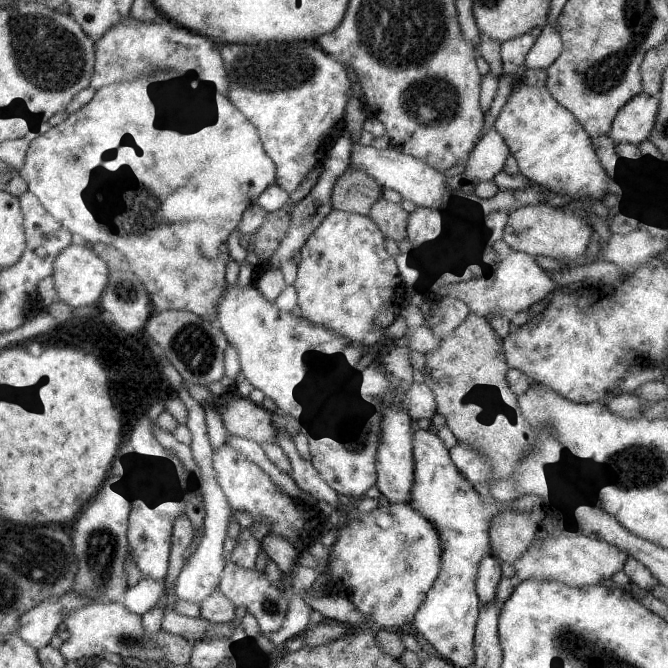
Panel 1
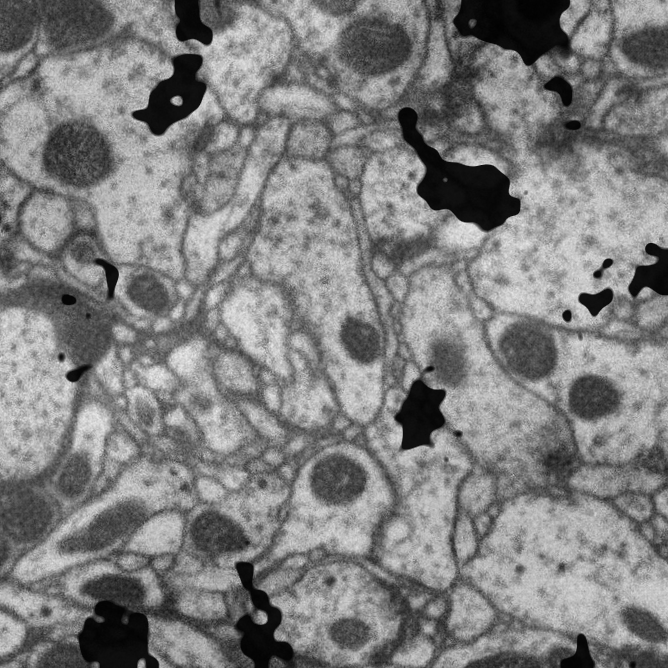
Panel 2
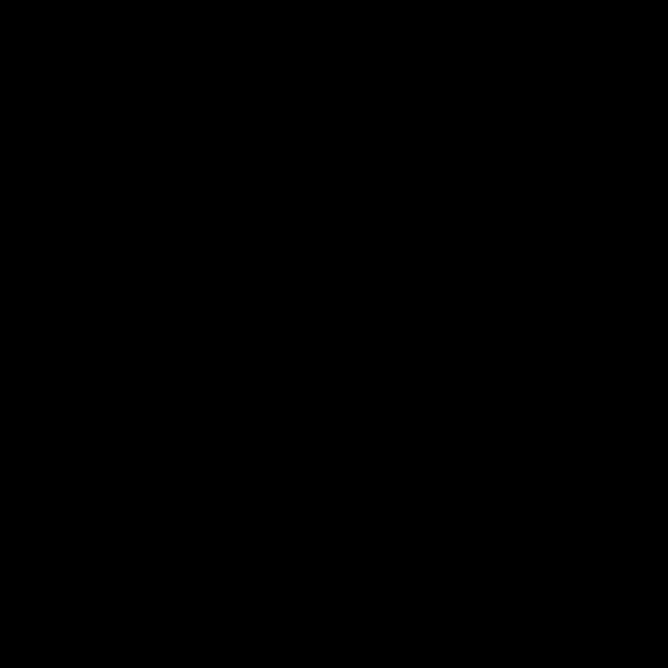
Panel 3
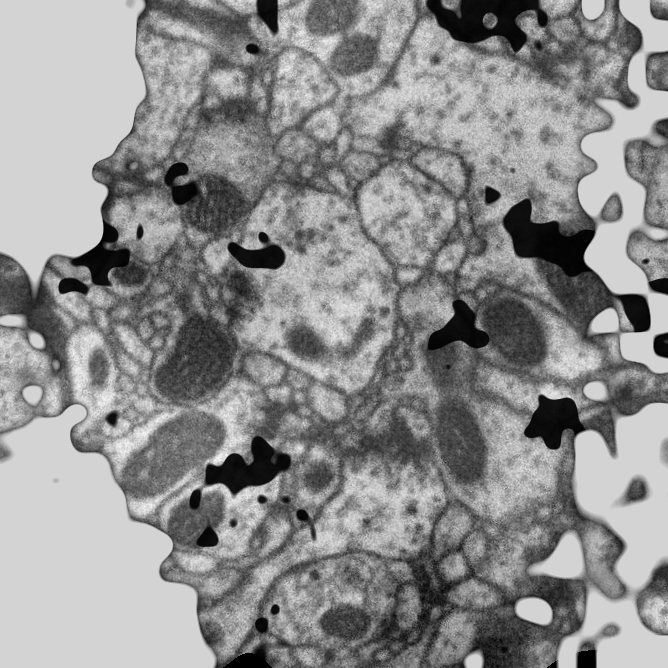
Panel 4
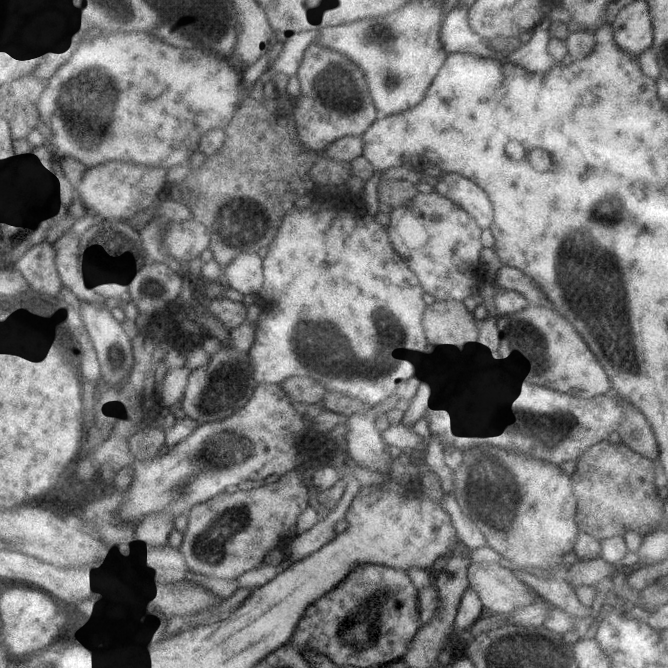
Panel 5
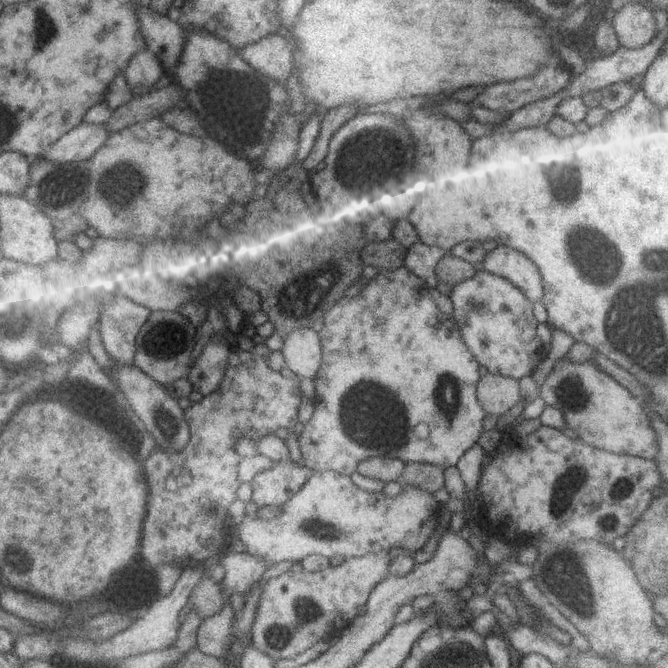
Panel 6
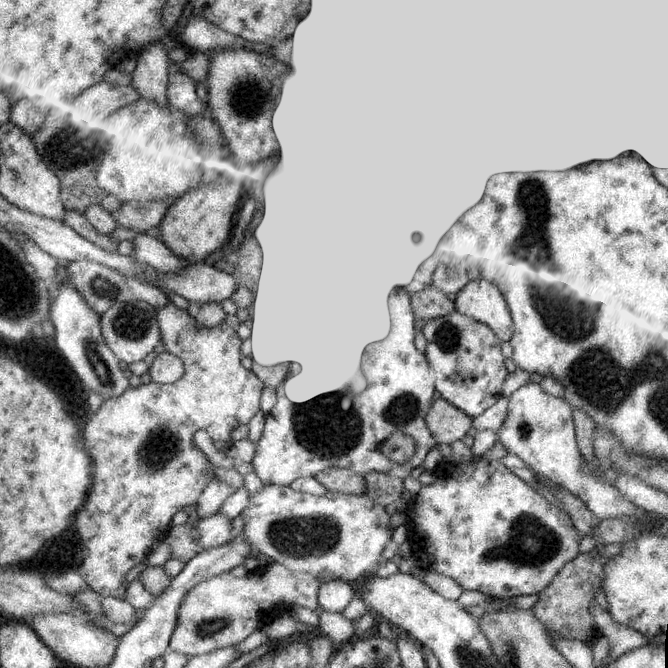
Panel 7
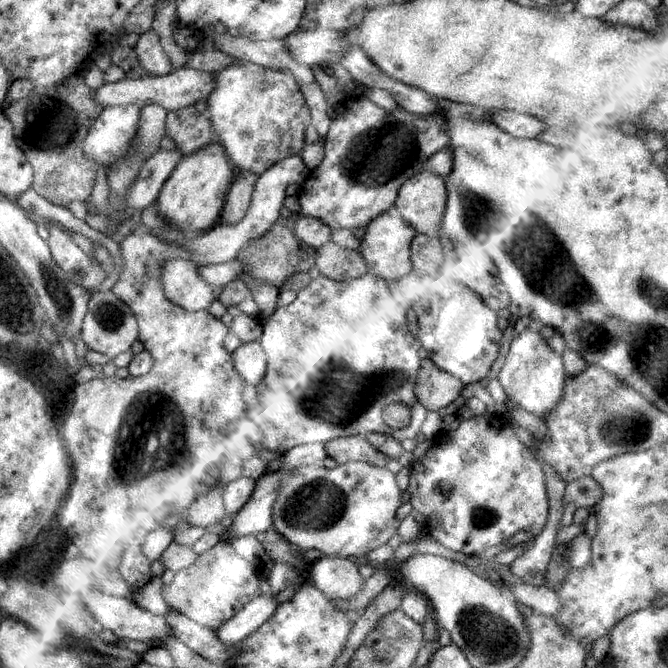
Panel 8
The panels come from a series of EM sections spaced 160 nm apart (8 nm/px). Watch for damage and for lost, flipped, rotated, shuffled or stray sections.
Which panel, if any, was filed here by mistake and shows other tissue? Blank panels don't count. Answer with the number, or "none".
none

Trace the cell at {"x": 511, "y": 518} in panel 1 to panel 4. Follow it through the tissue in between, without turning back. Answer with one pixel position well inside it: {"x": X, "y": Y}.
{"x": 456, "y": 522}

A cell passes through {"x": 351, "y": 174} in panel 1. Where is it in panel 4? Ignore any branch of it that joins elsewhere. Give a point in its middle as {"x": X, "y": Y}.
{"x": 297, "y": 146}

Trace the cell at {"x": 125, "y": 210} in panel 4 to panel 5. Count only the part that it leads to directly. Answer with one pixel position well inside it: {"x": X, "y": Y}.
{"x": 186, "y": 241}

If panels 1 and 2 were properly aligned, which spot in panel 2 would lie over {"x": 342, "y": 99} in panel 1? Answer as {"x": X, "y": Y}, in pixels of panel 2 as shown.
{"x": 291, "y": 42}

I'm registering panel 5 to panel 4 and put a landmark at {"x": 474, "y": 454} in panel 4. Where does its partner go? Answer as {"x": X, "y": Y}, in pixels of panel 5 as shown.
{"x": 496, "y": 479}

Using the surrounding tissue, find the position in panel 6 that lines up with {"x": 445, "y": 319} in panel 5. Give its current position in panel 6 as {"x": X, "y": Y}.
{"x": 504, "y": 391}

